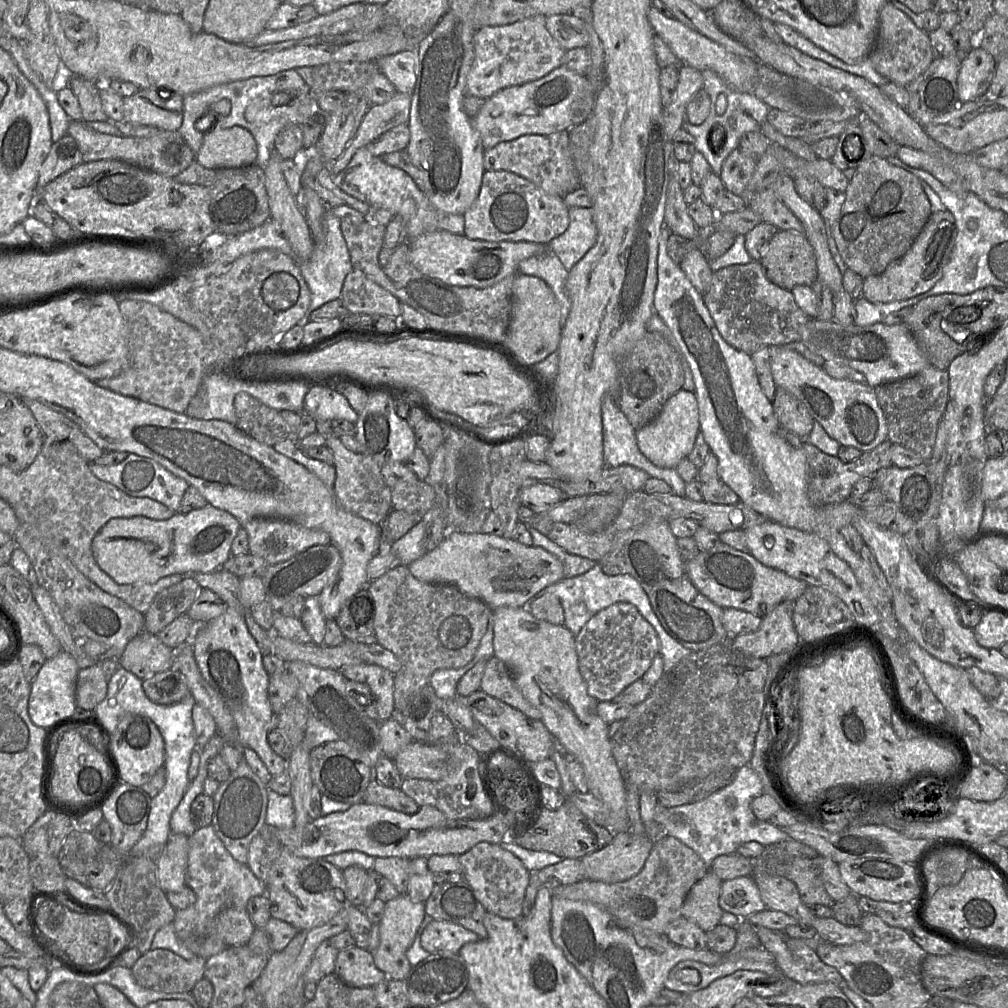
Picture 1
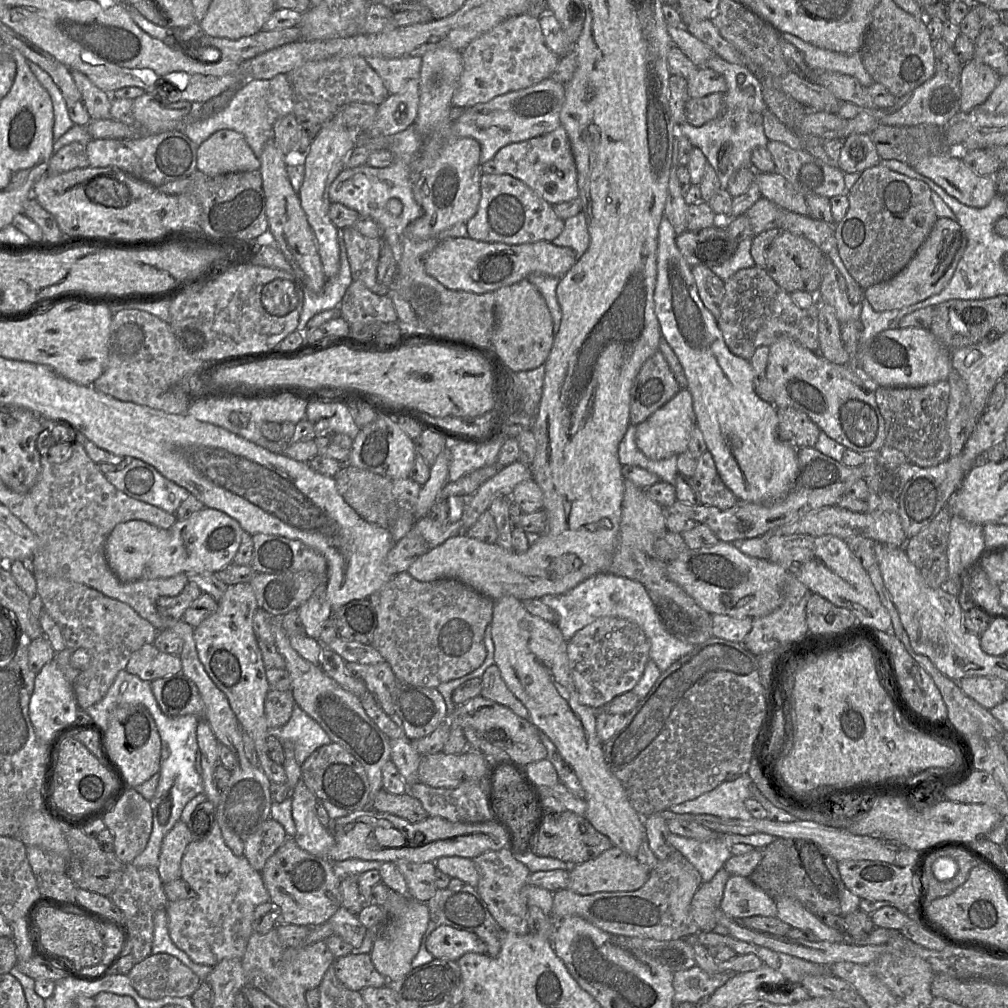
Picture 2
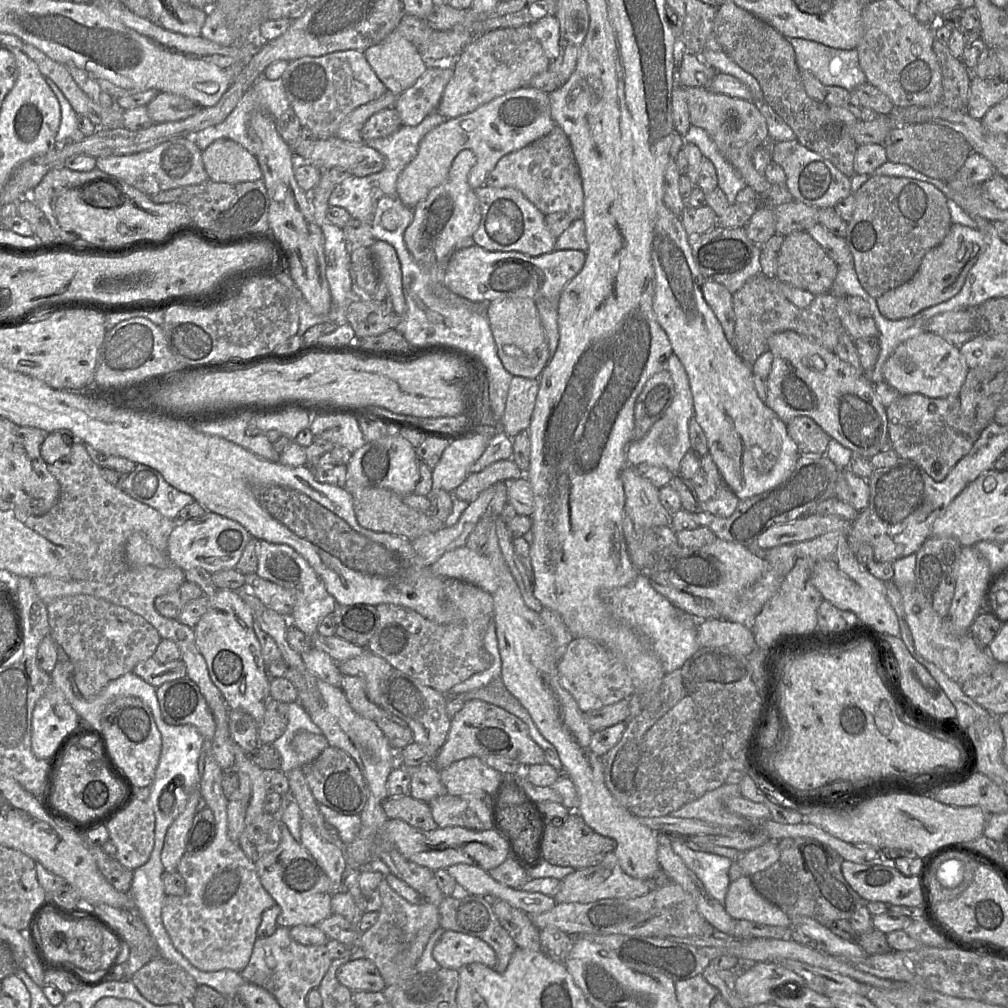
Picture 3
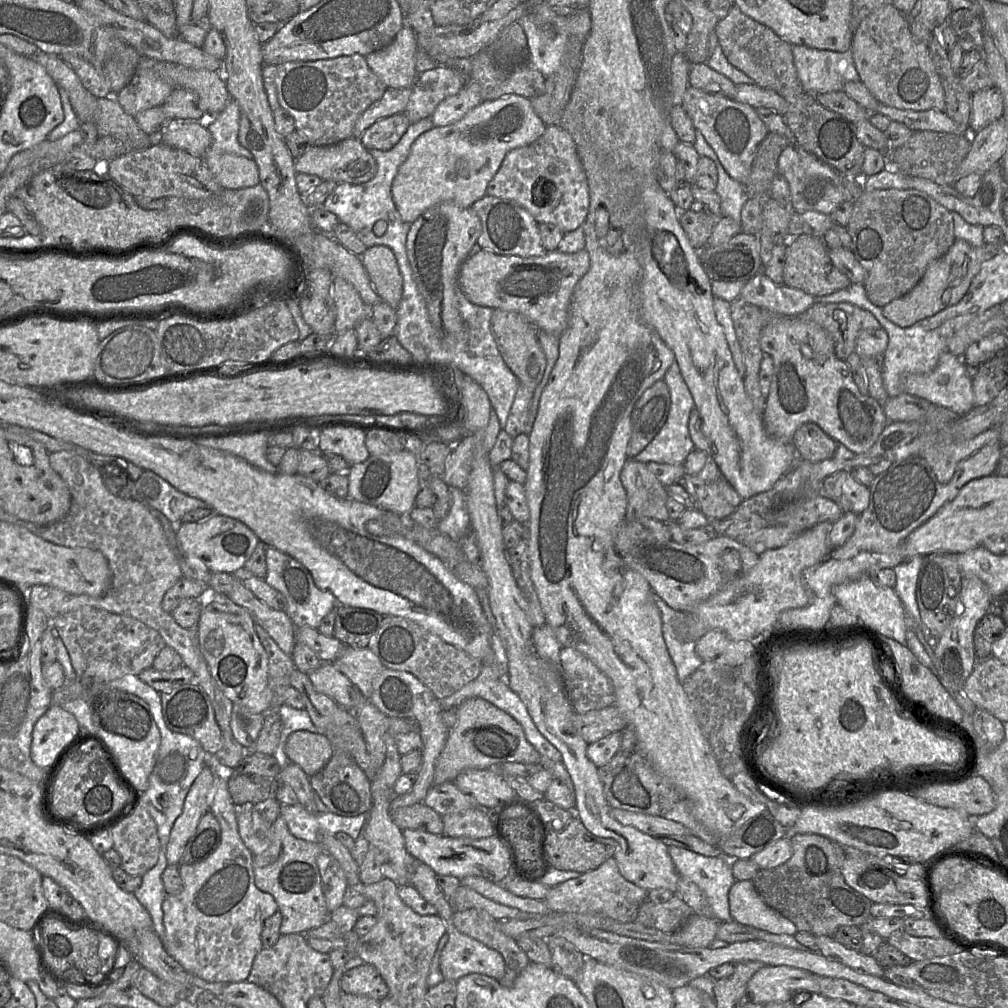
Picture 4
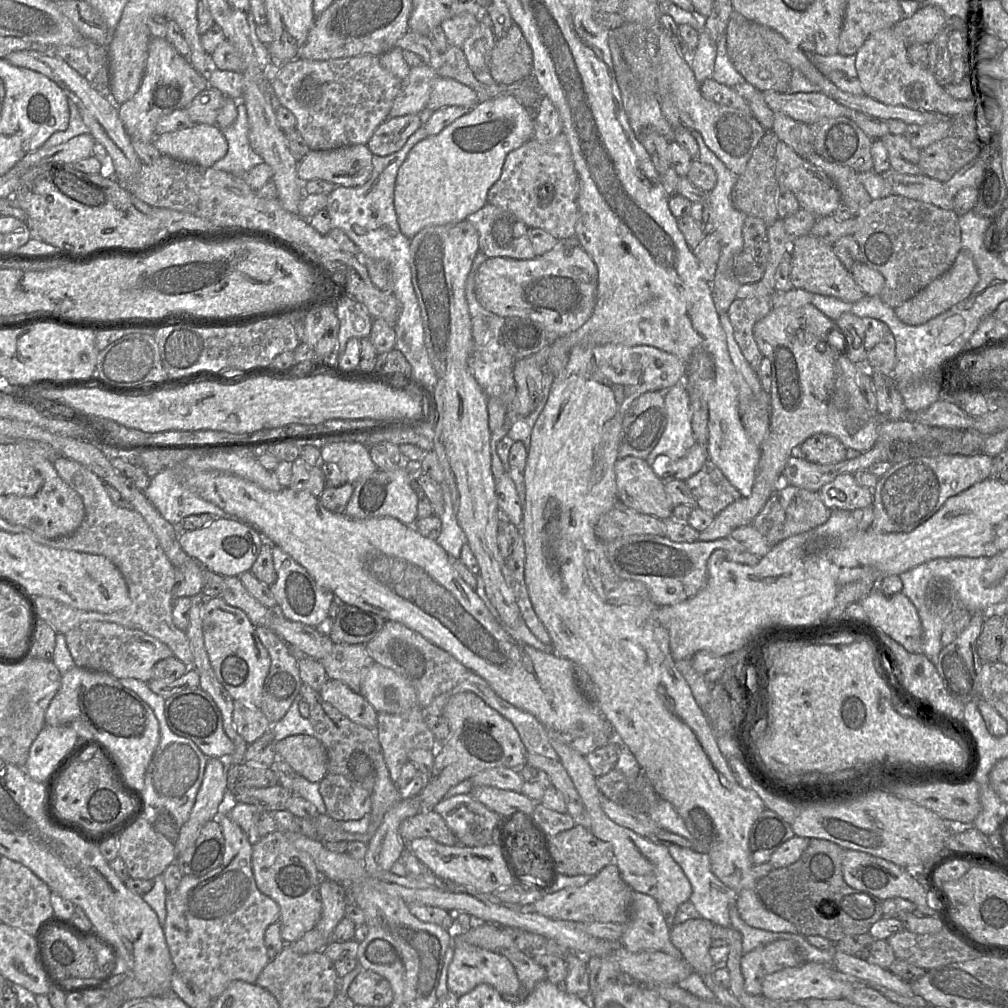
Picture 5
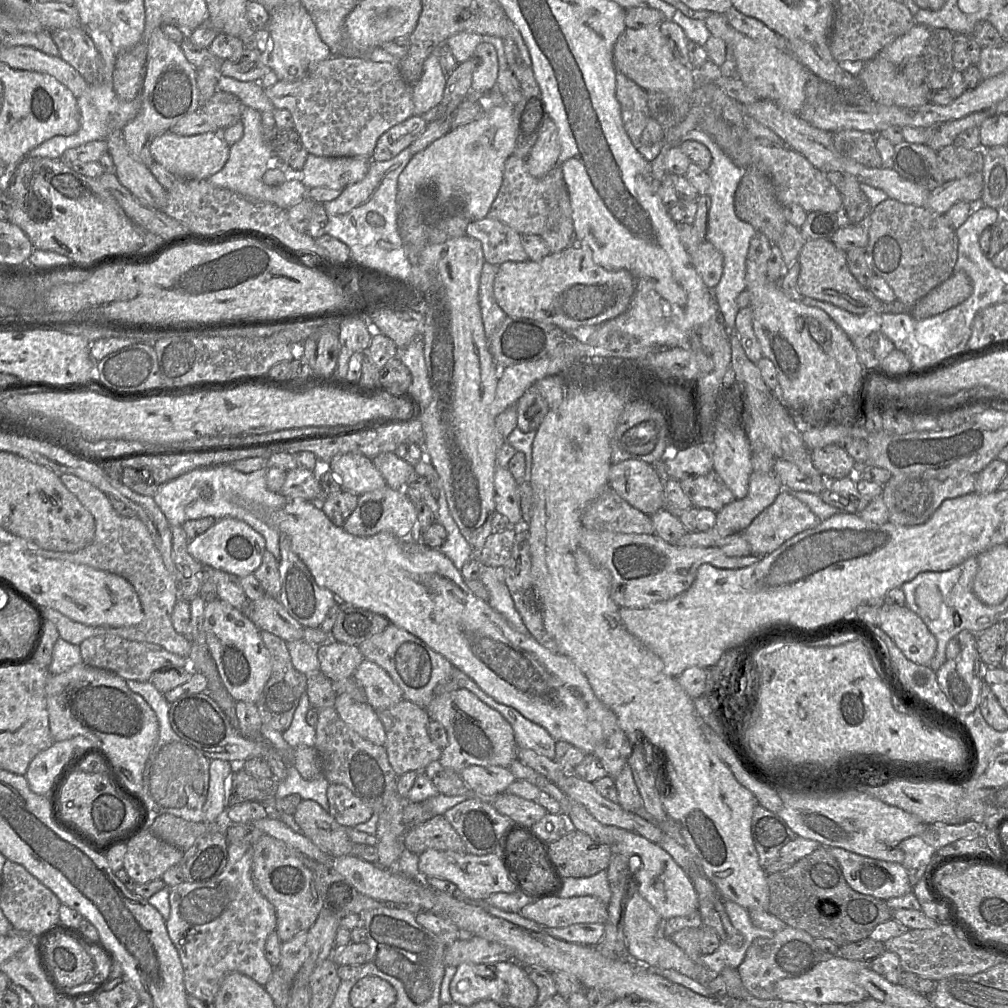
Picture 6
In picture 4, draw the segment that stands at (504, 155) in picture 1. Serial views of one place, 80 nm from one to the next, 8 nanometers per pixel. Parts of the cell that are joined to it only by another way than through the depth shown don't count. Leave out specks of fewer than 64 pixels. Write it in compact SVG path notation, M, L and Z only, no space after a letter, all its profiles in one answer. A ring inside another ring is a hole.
M558 125L547 126L534 142L509 151L487 185L487 195L515 201L538 223L551 223L563 234L583 225L589 206L585 172L570 134Z

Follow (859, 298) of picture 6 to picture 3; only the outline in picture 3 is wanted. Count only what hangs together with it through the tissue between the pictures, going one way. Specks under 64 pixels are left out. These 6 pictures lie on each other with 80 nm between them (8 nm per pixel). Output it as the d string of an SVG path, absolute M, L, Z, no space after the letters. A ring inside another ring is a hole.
M793 232L783 238L777 257L776 280L819 296L829 293L836 276L836 264L807 232Z

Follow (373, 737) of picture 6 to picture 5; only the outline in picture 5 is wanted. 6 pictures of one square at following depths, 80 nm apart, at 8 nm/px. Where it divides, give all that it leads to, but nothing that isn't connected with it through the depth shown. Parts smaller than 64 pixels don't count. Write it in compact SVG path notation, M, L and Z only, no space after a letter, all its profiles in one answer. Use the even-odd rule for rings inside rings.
M329 678L318 693L323 700L353 722L377 730L378 712L360 691L351 689L339 680Z

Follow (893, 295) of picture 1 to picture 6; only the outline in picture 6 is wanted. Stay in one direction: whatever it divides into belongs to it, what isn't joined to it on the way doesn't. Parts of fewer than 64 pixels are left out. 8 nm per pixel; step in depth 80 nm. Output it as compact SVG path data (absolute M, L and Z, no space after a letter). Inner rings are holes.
M963 271L953 272L946 281L919 299L910 315L916 320L923 320L941 314L964 302L972 291L973 284L968 275Z

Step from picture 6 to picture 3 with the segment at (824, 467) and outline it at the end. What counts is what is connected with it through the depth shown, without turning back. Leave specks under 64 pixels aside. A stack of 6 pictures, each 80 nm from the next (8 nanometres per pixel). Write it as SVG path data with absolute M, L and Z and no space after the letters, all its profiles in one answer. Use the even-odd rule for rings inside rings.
M797 416L786 423L787 433L800 453L824 456L831 438L806 416Z

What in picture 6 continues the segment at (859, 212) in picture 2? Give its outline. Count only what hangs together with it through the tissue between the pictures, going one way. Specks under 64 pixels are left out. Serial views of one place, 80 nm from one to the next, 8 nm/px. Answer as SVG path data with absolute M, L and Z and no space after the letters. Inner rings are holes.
M888 198L872 208L869 215L871 225L864 254L874 273L893 289L896 301L914 305L953 274L958 239L946 214Z

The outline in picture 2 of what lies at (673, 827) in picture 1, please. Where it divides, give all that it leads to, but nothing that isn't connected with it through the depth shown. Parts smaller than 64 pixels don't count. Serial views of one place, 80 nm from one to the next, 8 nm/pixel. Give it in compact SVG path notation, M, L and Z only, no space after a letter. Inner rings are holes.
M747 773L734 780L724 781L709 792L699 797L670 807L675 814L708 814L721 818L748 820L753 818L746 809L745 800L753 797L753 782ZM670 833L671 845L682 853L701 875L702 882L709 882L723 868L732 856L731 847L735 844L747 844L755 849L763 849L777 838L765 834L751 835L724 834L715 839L700 841Z

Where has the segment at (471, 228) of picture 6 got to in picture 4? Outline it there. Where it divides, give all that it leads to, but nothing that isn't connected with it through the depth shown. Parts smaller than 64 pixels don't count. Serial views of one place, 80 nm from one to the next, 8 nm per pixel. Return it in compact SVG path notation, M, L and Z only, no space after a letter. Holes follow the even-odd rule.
M485 195L471 206L481 222L481 234L477 239L480 249L500 255L514 255L523 258L542 256L547 250L541 244L538 222L527 210L515 201Z

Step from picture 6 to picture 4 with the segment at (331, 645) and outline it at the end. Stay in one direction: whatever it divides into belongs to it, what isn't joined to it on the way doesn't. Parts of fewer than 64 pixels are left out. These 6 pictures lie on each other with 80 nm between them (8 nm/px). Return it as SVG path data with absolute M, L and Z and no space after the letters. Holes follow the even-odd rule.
M346 647L331 663L370 701L372 682L385 666L368 647Z

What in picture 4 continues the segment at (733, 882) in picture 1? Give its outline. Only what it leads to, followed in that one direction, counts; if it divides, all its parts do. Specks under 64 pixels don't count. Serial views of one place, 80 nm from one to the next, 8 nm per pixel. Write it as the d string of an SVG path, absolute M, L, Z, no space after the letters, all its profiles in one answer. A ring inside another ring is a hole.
M736 881L729 891L732 920L772 934L795 935L797 927L786 917L769 907L752 881Z

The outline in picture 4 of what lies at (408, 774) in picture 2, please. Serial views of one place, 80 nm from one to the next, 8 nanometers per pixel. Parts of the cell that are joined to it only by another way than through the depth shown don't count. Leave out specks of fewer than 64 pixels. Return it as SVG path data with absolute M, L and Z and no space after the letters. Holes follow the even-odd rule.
M453 782L433 785L423 803L441 816L480 807L472 796L463 793Z

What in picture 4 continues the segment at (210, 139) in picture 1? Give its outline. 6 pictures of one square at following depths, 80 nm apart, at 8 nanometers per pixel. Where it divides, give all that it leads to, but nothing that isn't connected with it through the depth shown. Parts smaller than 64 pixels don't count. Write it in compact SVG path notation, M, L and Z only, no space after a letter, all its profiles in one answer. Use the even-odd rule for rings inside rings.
M231 153L208 155L205 162L218 182L226 189L242 189L260 183L259 168L254 159Z

